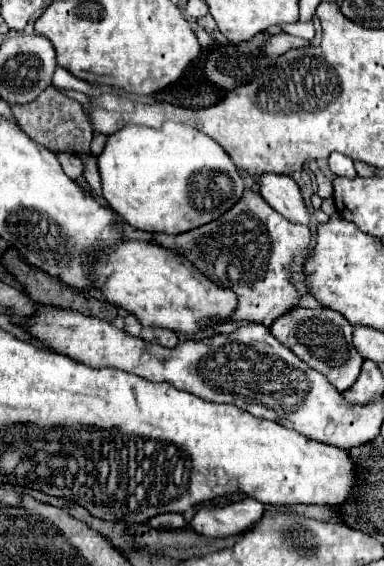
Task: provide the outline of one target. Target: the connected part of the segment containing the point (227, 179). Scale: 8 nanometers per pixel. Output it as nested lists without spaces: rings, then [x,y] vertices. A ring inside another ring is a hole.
[[[166,122],[158,130],[124,126],[108,136],[98,156],[98,172],[108,206],[144,232],[182,234],[204,226],[230,210],[244,190],[242,176],[222,146],[180,122]]]

